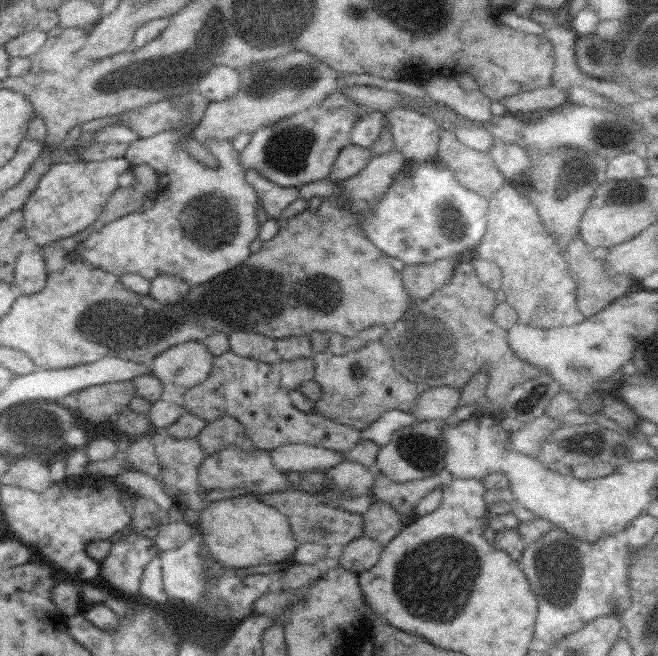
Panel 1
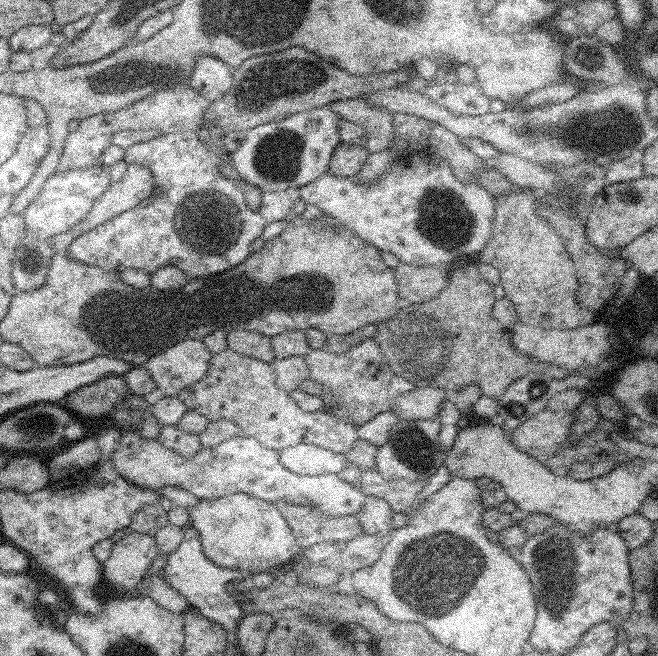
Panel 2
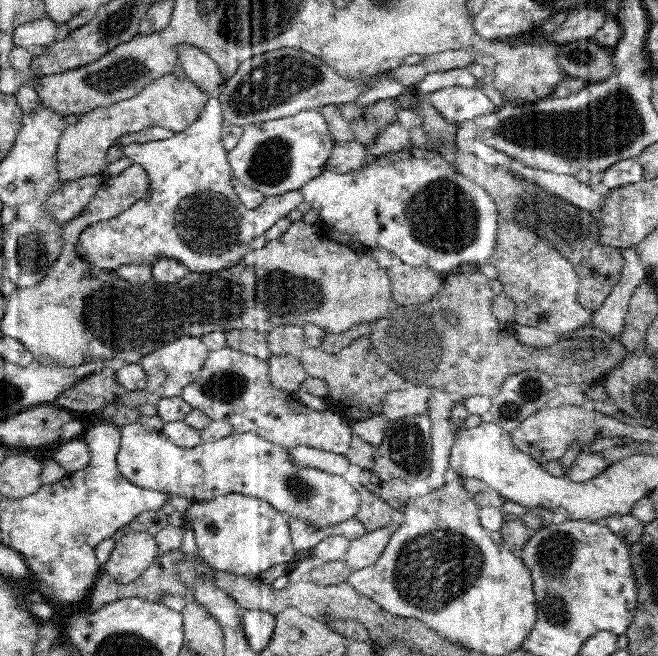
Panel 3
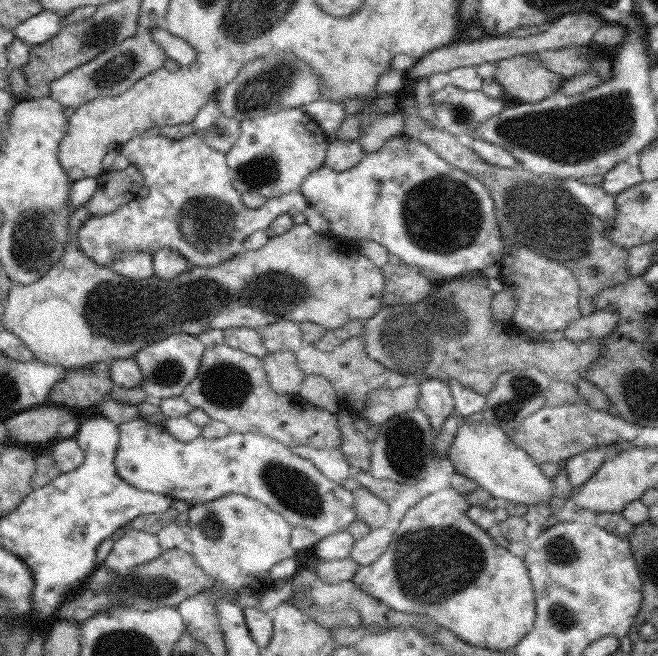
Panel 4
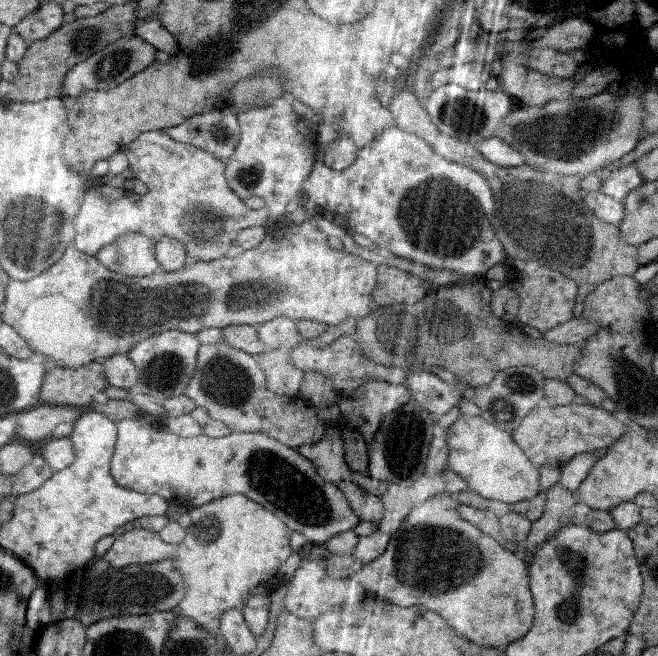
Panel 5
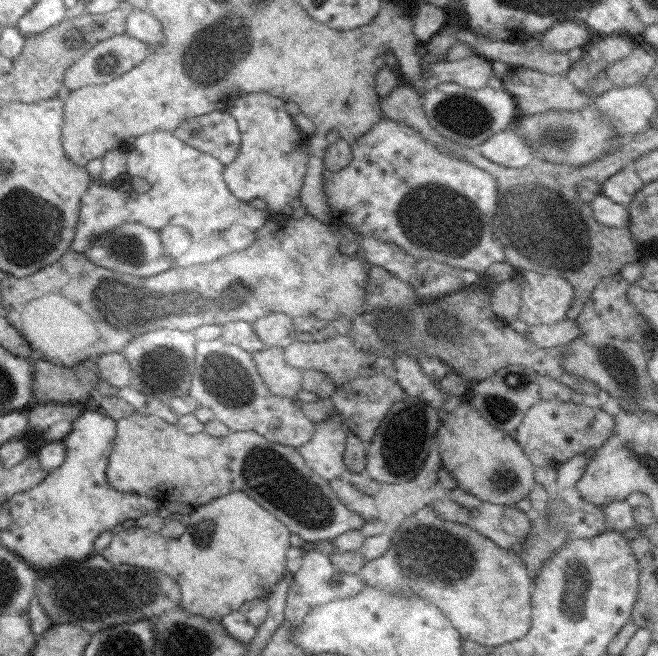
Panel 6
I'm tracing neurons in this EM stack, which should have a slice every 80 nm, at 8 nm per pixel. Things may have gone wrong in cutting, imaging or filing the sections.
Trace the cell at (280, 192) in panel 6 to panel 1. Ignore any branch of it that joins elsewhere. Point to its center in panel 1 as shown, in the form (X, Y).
(302, 149)

